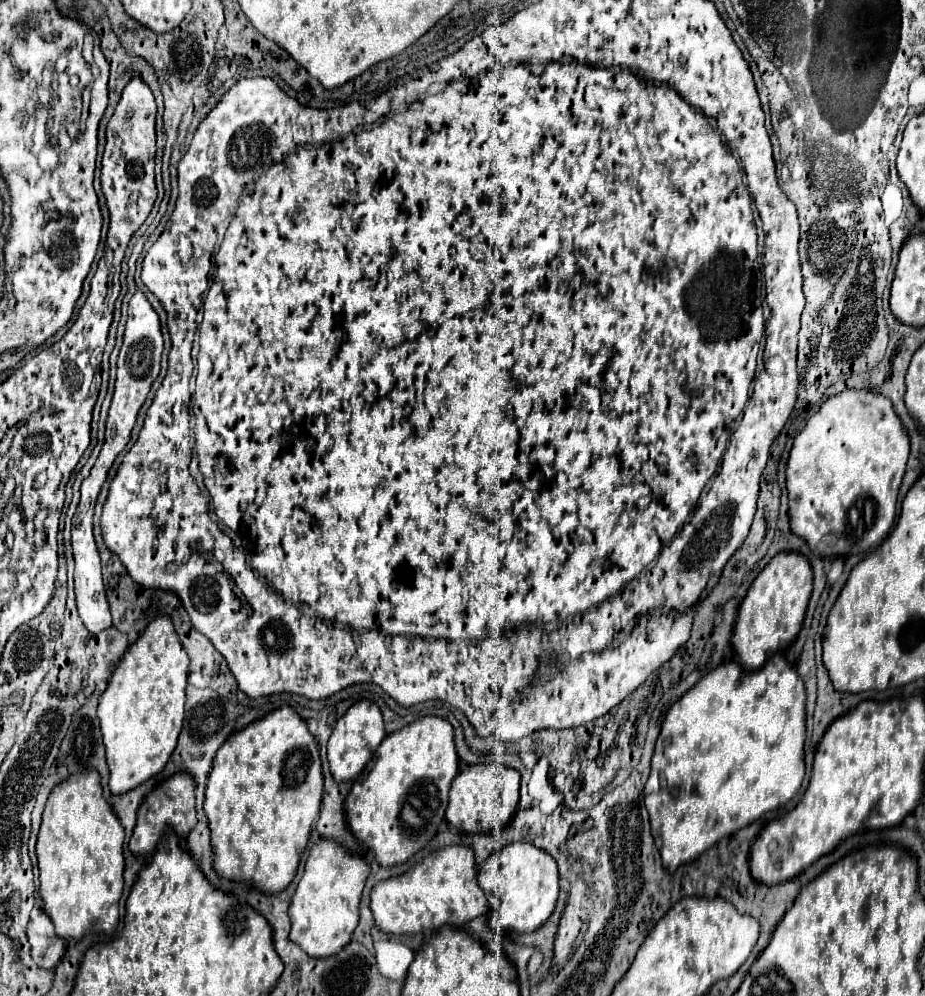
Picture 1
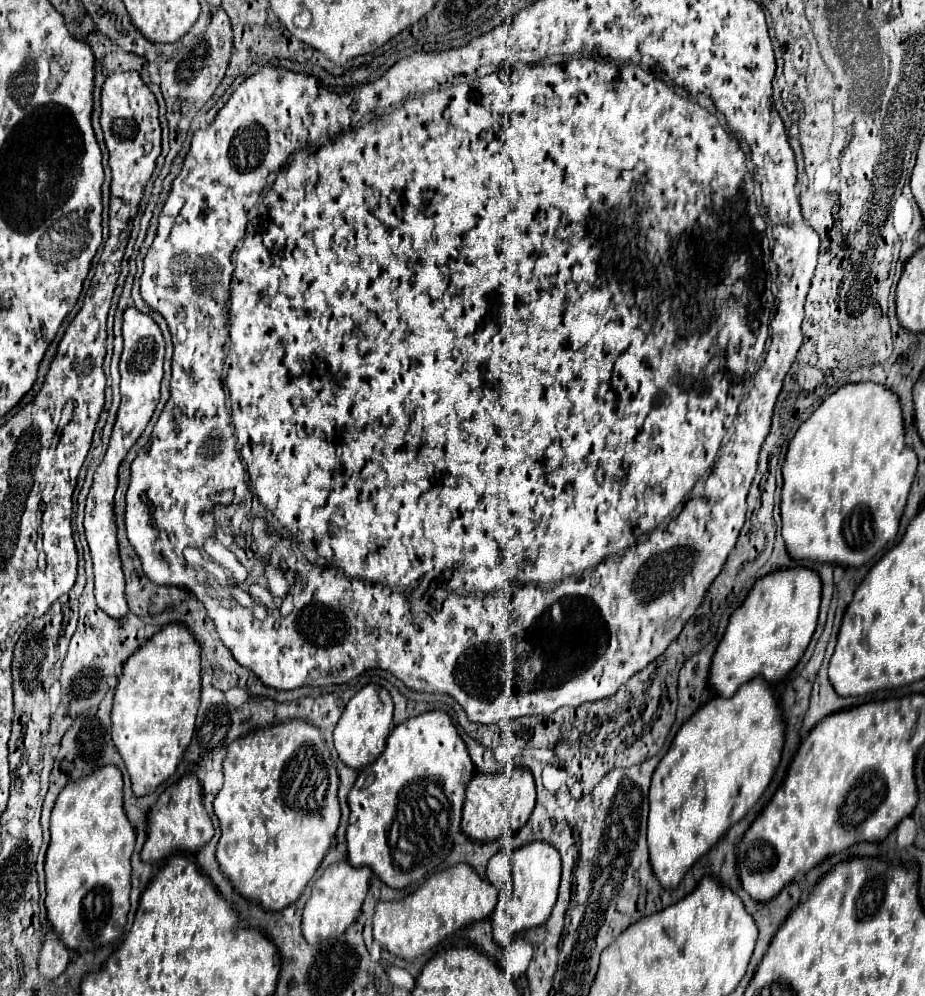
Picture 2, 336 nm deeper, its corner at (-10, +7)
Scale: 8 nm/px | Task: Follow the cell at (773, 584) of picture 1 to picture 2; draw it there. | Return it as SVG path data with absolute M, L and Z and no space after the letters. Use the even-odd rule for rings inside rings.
M786 568L762 576L746 596L744 604L736 608L734 614L730 616L726 634L716 648L714 660L710 664L710 684L716 688L716 692L728 698L736 692L740 684L752 680L754 676L762 676L768 682L784 678L798 664L798 660L802 658L804 650L810 644L818 620L818 608L820 608L820 576L814 570Z

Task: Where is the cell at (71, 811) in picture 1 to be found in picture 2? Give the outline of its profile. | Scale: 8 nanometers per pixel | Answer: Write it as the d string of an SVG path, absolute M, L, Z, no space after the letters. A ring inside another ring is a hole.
M104 766L60 792L50 816L50 846L46 852L46 910L48 920L70 950L106 946L122 934L130 910L130 858L136 834L122 808L122 774L116 766Z

